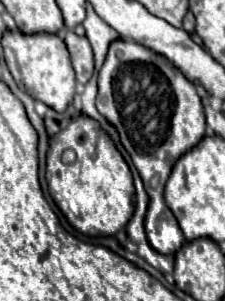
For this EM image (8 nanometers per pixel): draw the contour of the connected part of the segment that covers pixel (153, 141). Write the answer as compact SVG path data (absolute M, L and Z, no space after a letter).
M114 40L98 74L96 108L110 124L116 126L120 142L132 156L132 162L150 196L150 208L144 224L150 246L162 254L174 254L184 244L184 236L174 220L174 214L164 202L164 184L174 162L196 146L206 130L202 100L196 86L164 56L152 52L150 48L128 40Z

